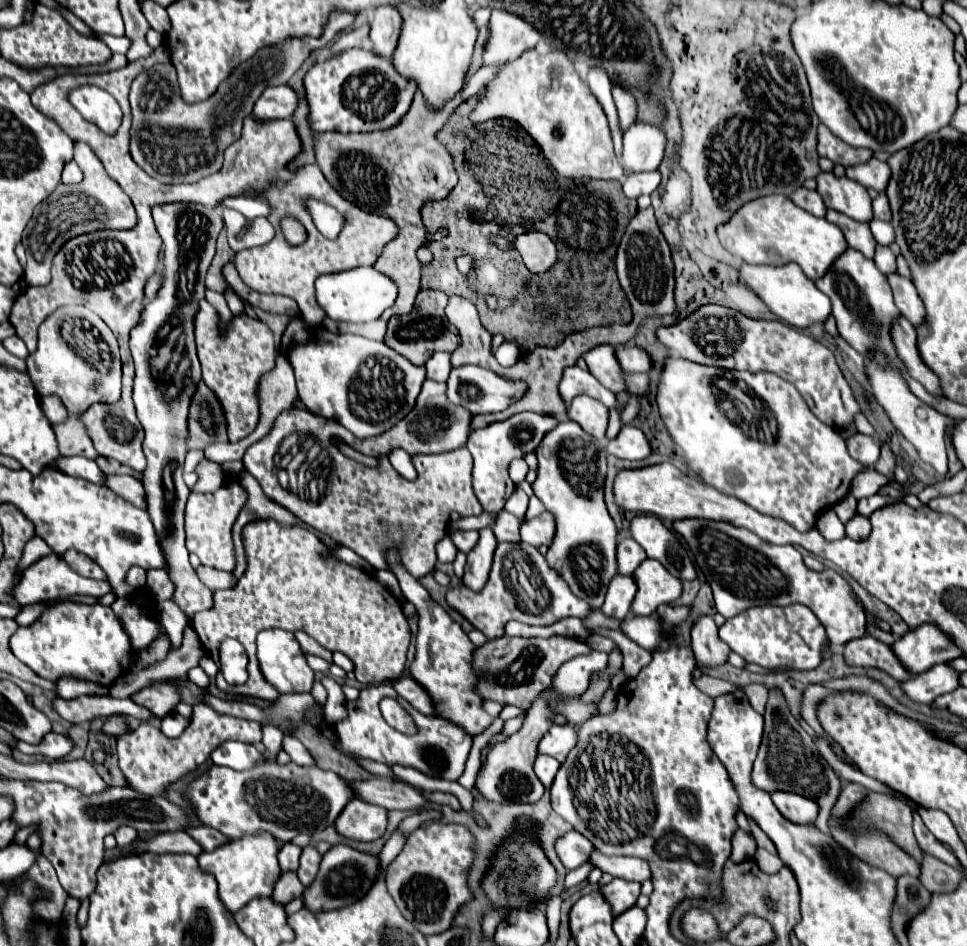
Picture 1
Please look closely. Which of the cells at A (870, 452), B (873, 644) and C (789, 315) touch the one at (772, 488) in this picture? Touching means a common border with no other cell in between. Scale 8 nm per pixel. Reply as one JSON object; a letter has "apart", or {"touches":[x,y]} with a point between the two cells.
{"A":{"touches":[852,456]},"B":"apart","C":"apart"}

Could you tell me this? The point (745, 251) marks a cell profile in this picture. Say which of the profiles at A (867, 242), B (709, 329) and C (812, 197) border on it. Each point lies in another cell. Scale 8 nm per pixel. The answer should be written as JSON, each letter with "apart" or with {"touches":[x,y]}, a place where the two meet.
{"A":{"touches":[839,228]},"B":"apart","C":{"touches":[803,209]}}

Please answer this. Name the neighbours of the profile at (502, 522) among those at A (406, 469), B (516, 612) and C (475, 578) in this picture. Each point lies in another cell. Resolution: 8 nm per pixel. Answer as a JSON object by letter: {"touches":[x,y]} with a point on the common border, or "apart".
{"A":"apart","B":{"touches":[509,541]},"C":{"touches":[494,535]}}

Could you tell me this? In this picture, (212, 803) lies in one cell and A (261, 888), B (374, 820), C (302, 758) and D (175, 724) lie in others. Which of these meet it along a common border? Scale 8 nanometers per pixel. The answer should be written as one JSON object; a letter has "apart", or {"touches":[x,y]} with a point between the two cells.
{"A":{"touches":[259,833]},"B":{"touches":[342,810]},"C":{"touches":[302,765]},"D":"apart"}

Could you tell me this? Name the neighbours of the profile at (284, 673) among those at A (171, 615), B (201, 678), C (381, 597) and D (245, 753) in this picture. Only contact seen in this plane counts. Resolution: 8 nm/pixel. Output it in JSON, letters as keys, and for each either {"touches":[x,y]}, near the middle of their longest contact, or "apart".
{"A":"apart","B":"apart","C":{"touches":[257,657]},"D":"apart"}

